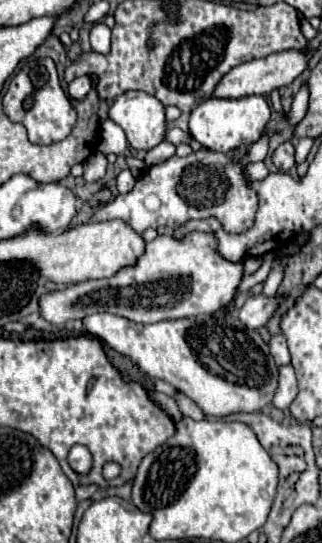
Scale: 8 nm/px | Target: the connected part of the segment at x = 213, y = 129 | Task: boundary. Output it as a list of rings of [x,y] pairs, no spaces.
[[[246,96],[240,100],[218,100],[210,98],[200,102],[190,112],[190,134],[202,146],[218,152],[228,152],[232,148],[250,146],[260,136],[266,124],[270,122],[270,106],[262,96]]]

